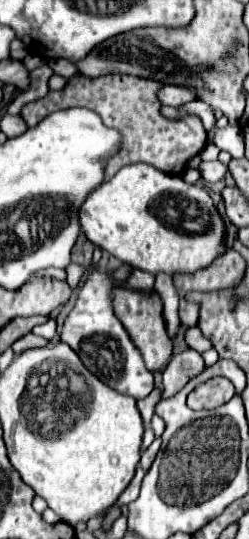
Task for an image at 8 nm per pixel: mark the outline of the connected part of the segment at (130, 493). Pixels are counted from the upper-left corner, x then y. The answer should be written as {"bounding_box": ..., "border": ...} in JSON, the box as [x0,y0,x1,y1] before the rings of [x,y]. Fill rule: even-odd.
{"bounding_box":[118,467,146,505],"border":[[[138,467],[138,469],[136,469],[136,475],[134,475],[134,479],[132,479],[132,481],[130,481],[130,485],[124,489],[124,493],[118,497],[118,505],[128,505],[128,503],[132,503],[132,501],[138,497],[140,483],[142,483],[144,475],[146,475],[146,471],[144,471],[142,467]]]}

